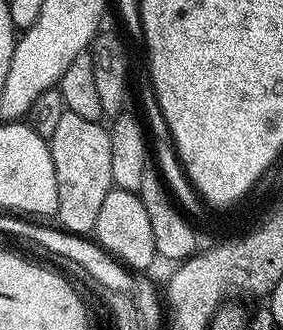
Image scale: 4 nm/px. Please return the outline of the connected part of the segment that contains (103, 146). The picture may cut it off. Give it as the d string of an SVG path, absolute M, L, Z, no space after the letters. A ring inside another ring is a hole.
M67 111L57 124L57 130L49 136L53 169L57 173L57 223L74 235L87 237L94 232L105 193L113 189L111 133L103 126L102 122L85 121L85 117Z

